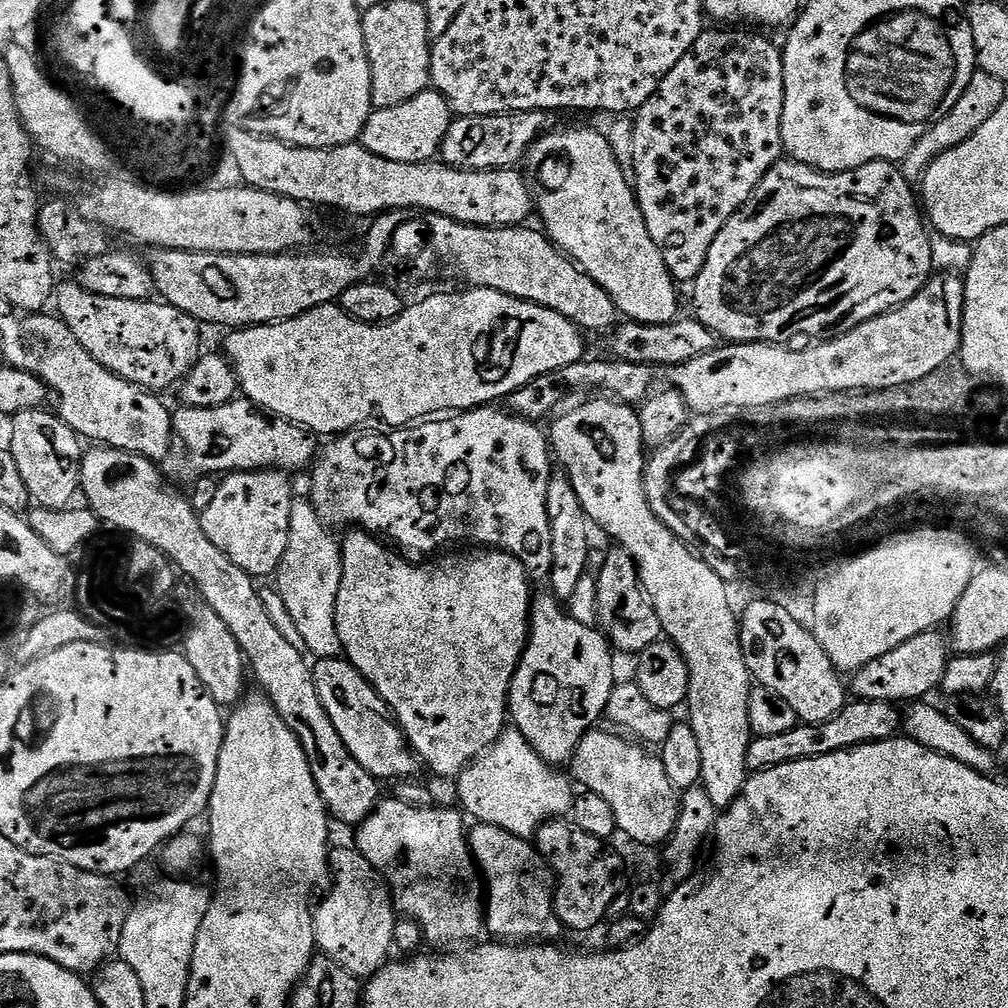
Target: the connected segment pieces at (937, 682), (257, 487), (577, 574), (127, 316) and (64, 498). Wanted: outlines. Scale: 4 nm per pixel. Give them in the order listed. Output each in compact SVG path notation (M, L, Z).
M933 630L918 634L902 642L902 646L890 650L890 654L882 654L882 658L874 658L866 666L862 666L851 677L851 695L858 700L877 700L897 706L931 697L928 695L943 685L944 671L950 659L949 641L945 637L943 640L938 633L939 631Z
M257 470L254 472L234 472L227 473L220 480L218 495L206 506L206 510L200 513L202 530L206 530L206 538L234 562L234 566L242 566L246 574L253 578L260 576L271 577L279 568L282 558L286 554L286 546L290 542L290 516L294 503L292 496L293 477L289 473L279 470Z
M563 470L553 471L550 486L546 492L546 512L550 518L550 554L552 555L551 591L561 601L567 602L582 574L589 571L588 565L588 528L590 521L586 510L582 510L582 502L578 502L578 494L574 491L572 479Z
M79 282L64 284L55 289L54 308L60 319L70 326L70 334L82 342L82 346L95 360L106 370L110 370L114 375L120 376L123 380L137 384L140 388L147 388L149 392L164 394L167 388L175 389L185 376L190 374L190 370L202 355L200 349L200 331L202 325L190 314L178 310L174 306L155 299L146 300L119 300L110 298L102 294L94 294L86 290Z
M44 408L19 412L18 415L11 417L10 424L12 424L10 451L14 458L14 466L18 466L18 474L22 474L22 482L26 482L29 497L41 508L69 507L75 501L72 499L80 492L80 461L85 454L85 449L80 448L81 437L77 436L70 426L66 426L66 422L59 414Z

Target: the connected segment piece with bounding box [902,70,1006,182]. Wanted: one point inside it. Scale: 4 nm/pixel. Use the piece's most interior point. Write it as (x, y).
(986, 93)

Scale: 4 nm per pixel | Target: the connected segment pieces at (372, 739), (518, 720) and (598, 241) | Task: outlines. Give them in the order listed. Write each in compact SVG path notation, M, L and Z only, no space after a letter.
M344 658L316 660L312 673L318 694L322 698L322 706L326 706L330 722L334 722L334 730L342 734L346 750L358 758L358 762L370 775L381 782L387 782L395 776L412 778L416 776L416 771L421 771L422 765L397 724L392 709L355 666Z
M555 595L540 596L530 604L530 627L528 644L520 659L520 665L512 676L508 691L508 711L511 723L530 742L533 750L553 766L567 765L576 753L578 742L587 732L593 731L596 724L608 711L610 694L618 683L616 672L612 669L613 649L603 631L582 626L573 616L568 615L567 607Z
M560 128L557 132L549 130L540 139L532 143L532 149L529 150L526 157L527 164L528 172L526 171L526 176L530 181L535 211L538 213L538 216L540 212L541 218L544 219L544 225L542 225L543 231L561 252L571 256L588 273L590 278L594 278L594 282L598 282L598 286L602 286L602 290L606 290L606 294L610 294L610 298L616 303L617 313L624 315L625 312L628 315L625 317L629 321L638 324L670 324L672 321L675 321L678 316L678 313L676 313L677 281L672 279L666 262L662 262L662 254L658 250L658 246L654 246L654 238L650 238L650 230L646 230L646 218L642 214L640 203L636 200L633 185L626 175L625 165L618 162L618 158L610 146L607 135L603 131L595 132L592 128Z

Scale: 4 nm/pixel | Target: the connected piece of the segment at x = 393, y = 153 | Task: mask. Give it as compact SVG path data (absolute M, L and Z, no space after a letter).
M429 90L402 102L402 106L386 106L372 111L359 138L370 154L386 158L390 162L427 164L440 156L440 147L450 130L454 113L441 92Z

